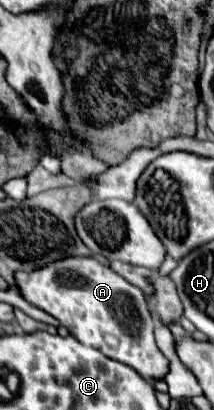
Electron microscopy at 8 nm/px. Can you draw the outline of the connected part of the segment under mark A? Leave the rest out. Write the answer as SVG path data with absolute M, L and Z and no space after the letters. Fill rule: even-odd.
M66 257L34 273L16 273L16 283L26 301L56 317L78 341L94 345L106 357L130 365L146 379L166 375L168 363L154 341L154 319L148 311L146 295L108 265L94 257ZM104 335L114 335L118 347L110 347Z

